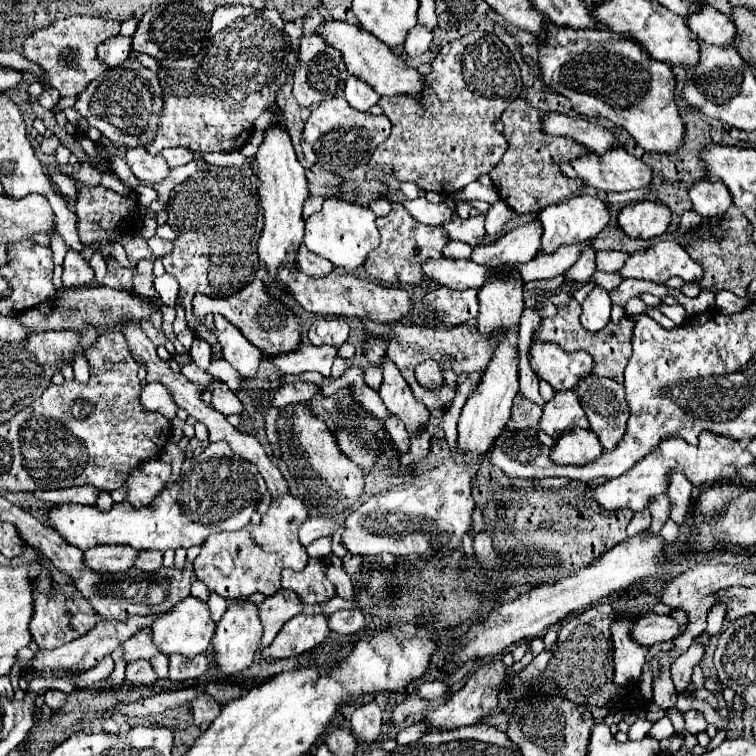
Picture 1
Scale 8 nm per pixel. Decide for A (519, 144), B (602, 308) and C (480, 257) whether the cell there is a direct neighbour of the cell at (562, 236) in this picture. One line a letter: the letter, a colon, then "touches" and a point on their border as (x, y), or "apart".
A: touches (554, 204)
B: apart
C: touches (541, 233)

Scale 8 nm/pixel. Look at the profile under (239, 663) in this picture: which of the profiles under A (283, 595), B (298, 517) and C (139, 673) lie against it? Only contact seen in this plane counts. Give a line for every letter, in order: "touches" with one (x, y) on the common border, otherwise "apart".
A: touches (261, 624)
B: touches (238, 598)
C: apart

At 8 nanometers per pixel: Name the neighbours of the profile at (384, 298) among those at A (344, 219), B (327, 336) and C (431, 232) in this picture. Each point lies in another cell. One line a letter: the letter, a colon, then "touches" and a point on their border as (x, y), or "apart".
A: touches (343, 270)
B: touches (332, 315)
C: touches (381, 283)

